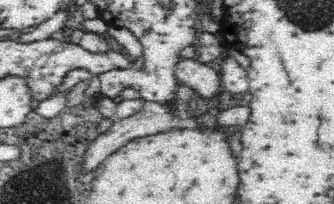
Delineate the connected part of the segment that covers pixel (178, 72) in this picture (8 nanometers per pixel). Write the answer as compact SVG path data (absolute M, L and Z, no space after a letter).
M197 58L179 59L174 69L177 82L182 82L194 90L194 93L206 98L217 97L220 94L221 79L216 71Z

